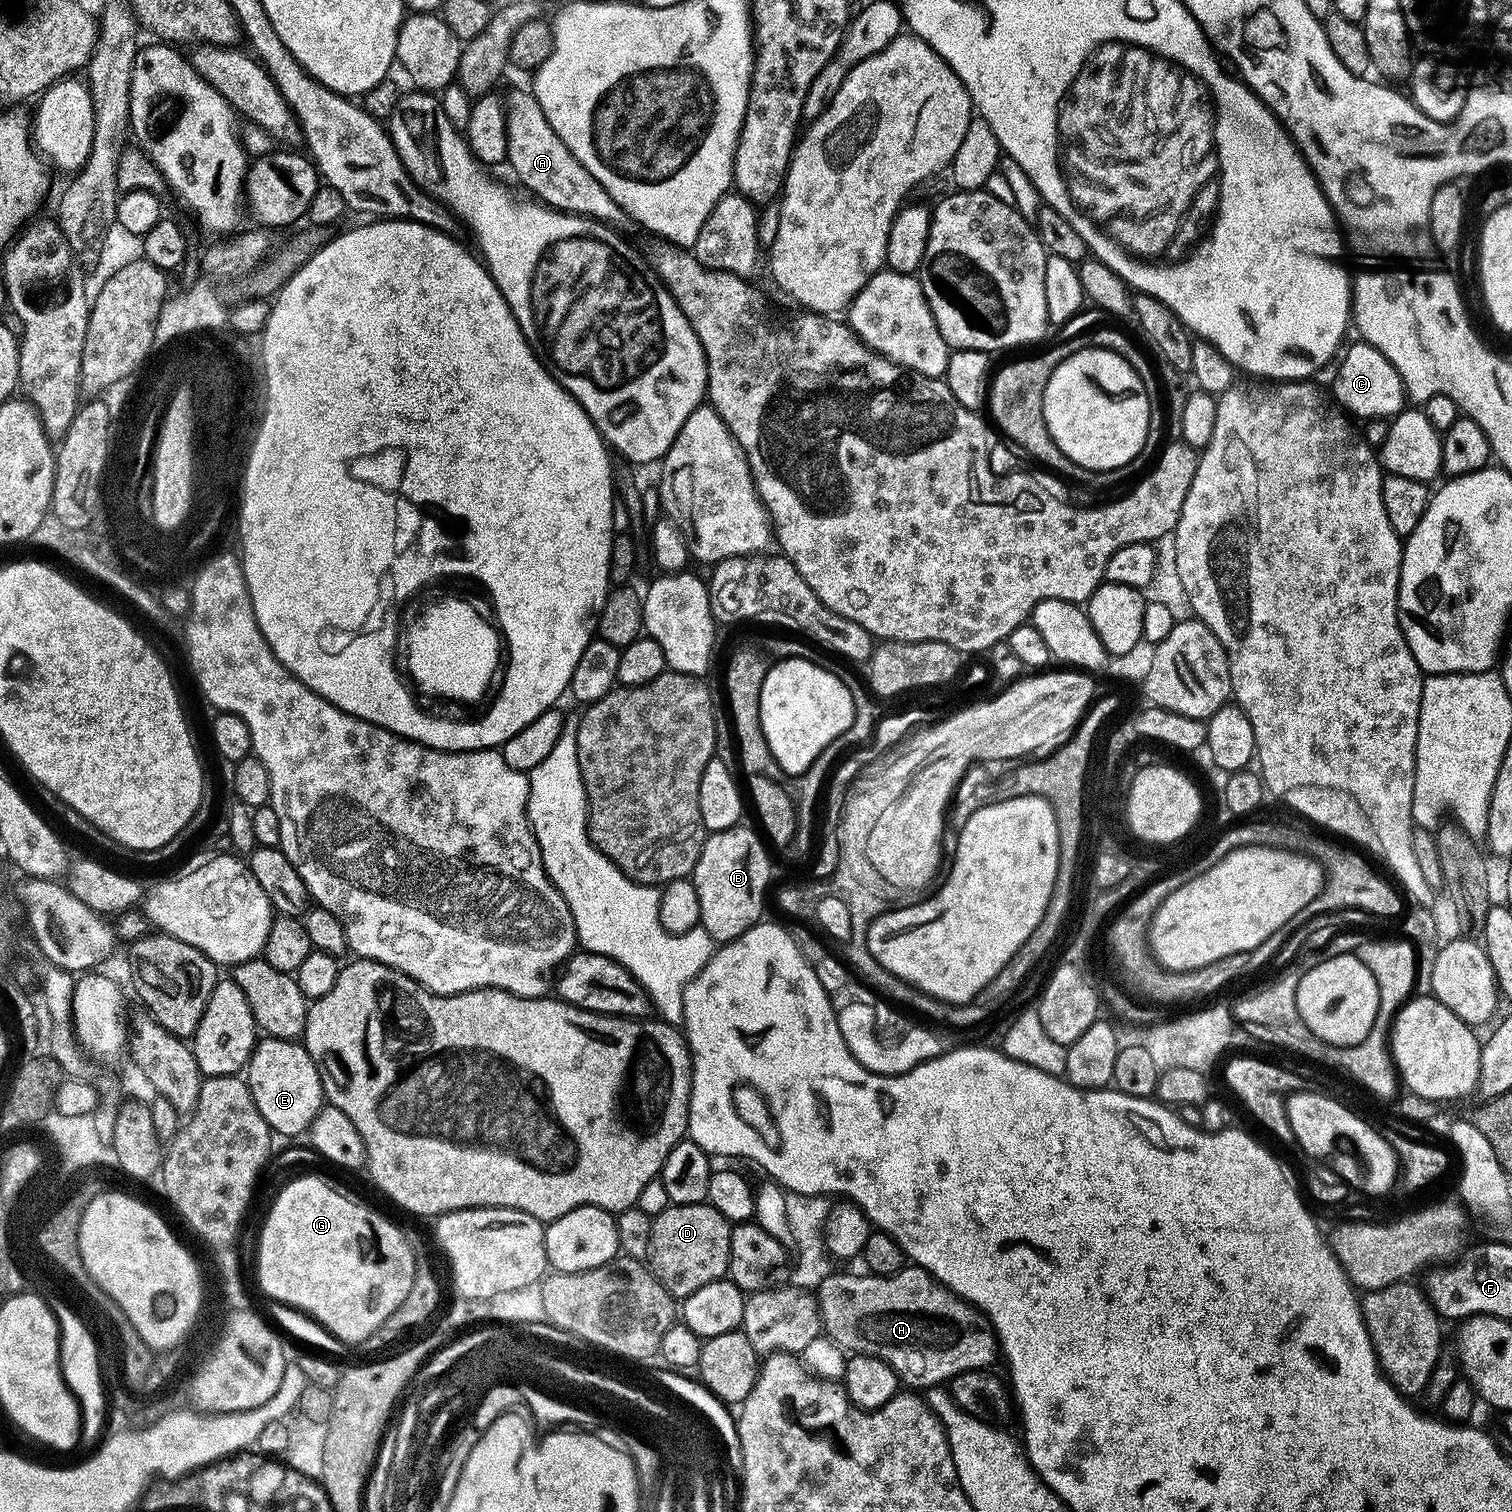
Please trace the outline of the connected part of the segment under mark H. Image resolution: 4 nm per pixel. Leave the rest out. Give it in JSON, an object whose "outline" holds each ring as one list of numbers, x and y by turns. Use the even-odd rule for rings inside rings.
{"outline":[[906,1266,893,1276,871,1274,864,1278,852,1277,845,1270,836,1270,815,1289,814,1304,818,1309,818,1320,824,1323,824,1336,845,1353,873,1356,888,1364,912,1390,935,1388,963,1372,991,1369,996,1356,998,1360,996,1332,987,1316,961,1296,955,1296,945,1284,939,1284,925,1268]]}

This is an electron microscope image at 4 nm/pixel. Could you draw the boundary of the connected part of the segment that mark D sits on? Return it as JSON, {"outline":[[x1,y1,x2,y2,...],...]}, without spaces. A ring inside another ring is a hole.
{"outline":[[710,1203,672,1204,652,1217,647,1265,658,1282,677,1301,683,1302,694,1290,728,1274,732,1224]]}

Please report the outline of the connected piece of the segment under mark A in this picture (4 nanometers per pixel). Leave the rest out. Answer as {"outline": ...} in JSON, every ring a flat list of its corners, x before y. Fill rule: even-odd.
{"outline":[[531,90,507,97,506,119,508,122,507,163,512,163,516,176,529,188,537,201,543,202,557,212,571,212,573,216,590,216,609,226,629,223,630,217,614,202,614,198,593,178,590,170,578,162,578,158,558,138,554,126,546,118,542,106,538,106,536,93]]}

